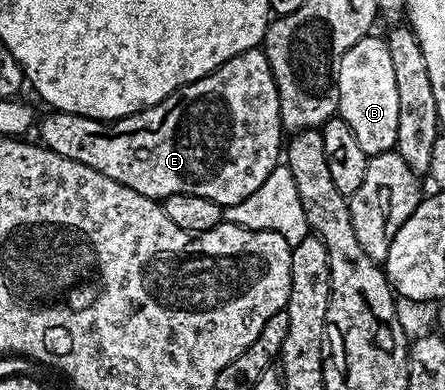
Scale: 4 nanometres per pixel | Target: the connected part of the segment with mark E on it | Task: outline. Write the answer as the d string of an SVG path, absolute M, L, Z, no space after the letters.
M261 47L235 55L203 79L179 87L158 105L117 121L96 121L60 111L49 111L46 114L39 121L40 140L45 148L83 163L107 175L107 179L115 179L123 183L123 187L139 191L139 195L154 199L164 199L171 195L203 195L203 199L211 199L223 207L234 205L263 187L267 175L271 175L271 171L279 164L277 156L283 153L277 84L271 63Z

